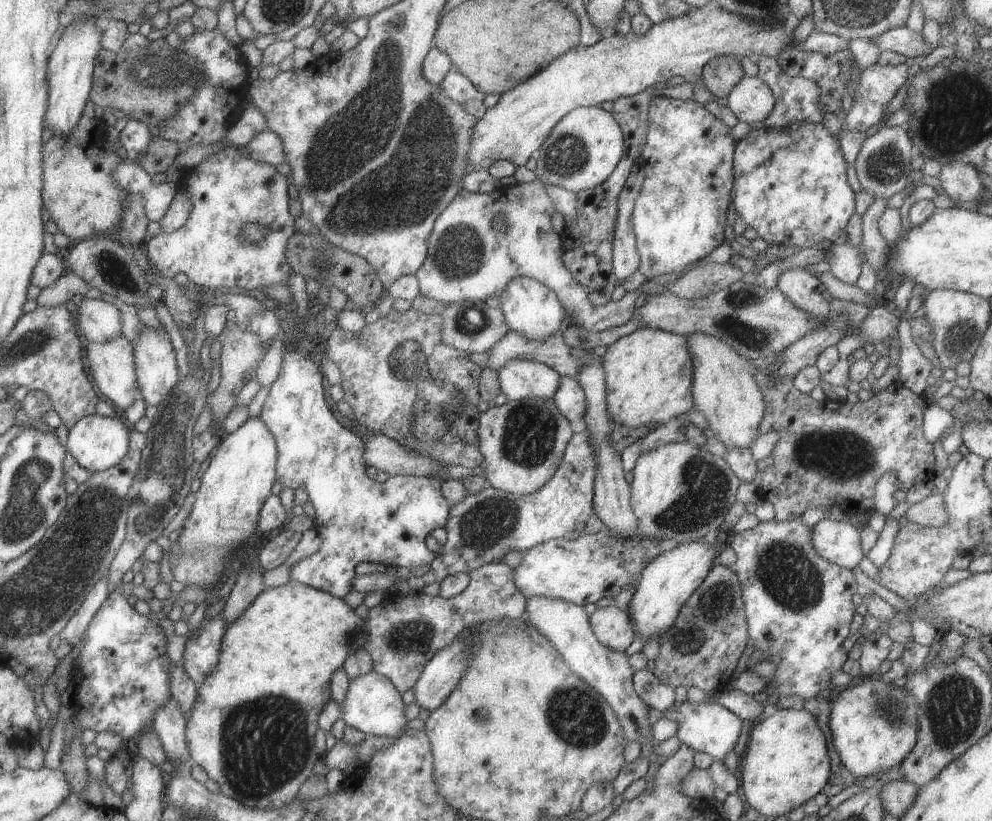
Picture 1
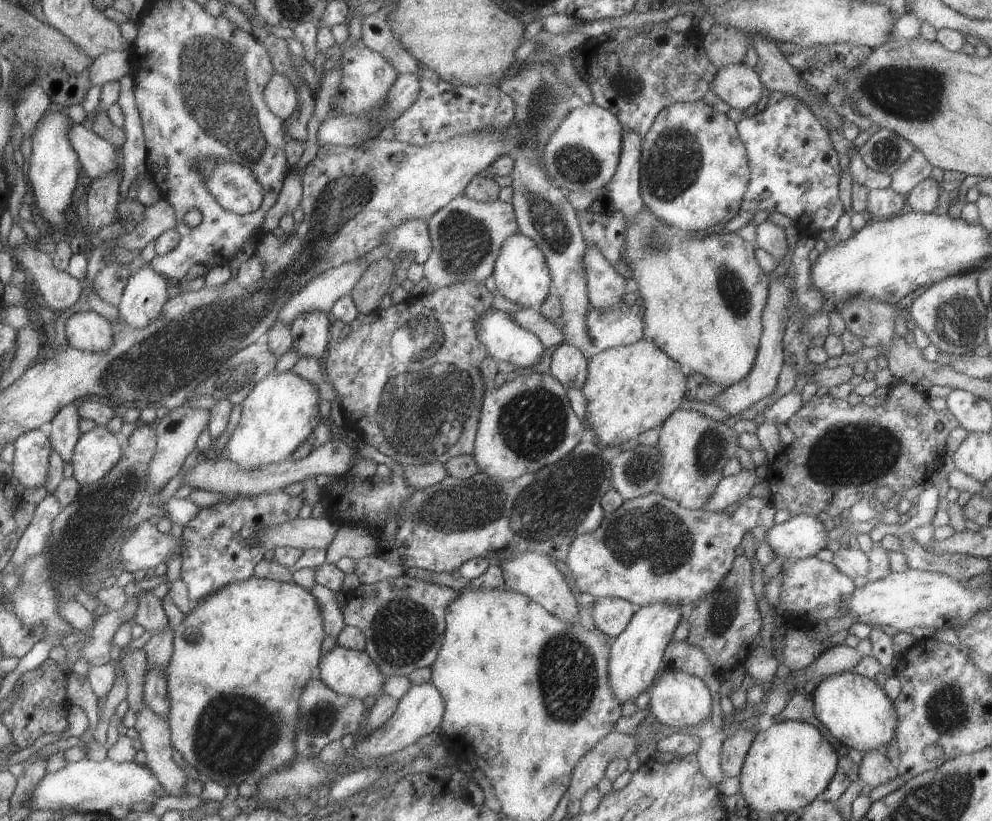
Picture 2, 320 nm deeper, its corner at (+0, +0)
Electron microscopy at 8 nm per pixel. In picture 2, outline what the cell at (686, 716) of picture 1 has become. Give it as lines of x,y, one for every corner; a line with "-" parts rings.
663,667
652,682
649,690
649,710
657,722
673,729
680,730
684,726
695,726
709,720
711,712
711,696
708,686
695,675

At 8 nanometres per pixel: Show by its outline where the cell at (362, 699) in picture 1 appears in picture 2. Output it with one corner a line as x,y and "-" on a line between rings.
334,643
330,647
330,651
322,654
322,657
318,660
318,667
320,668
319,678
334,693
369,700
370,702
381,694
386,679
364,650
351,650

